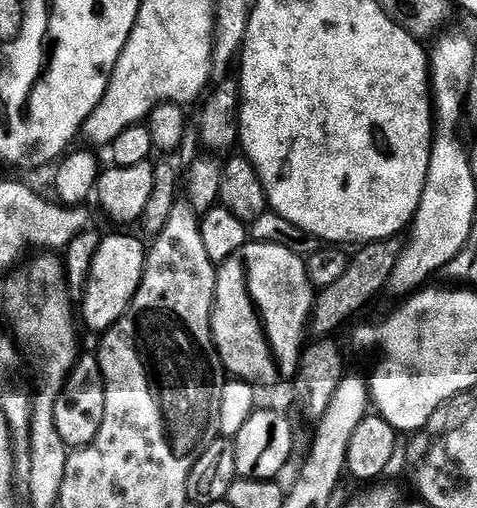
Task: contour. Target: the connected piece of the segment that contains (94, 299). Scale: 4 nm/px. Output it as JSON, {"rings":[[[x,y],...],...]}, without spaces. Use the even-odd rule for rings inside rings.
{"rings":[[[128,234],[101,237],[88,273],[88,284],[82,291],[84,322],[90,329],[107,332],[123,314],[129,313],[132,298],[138,292],[143,278],[145,253],[146,246]]]}

